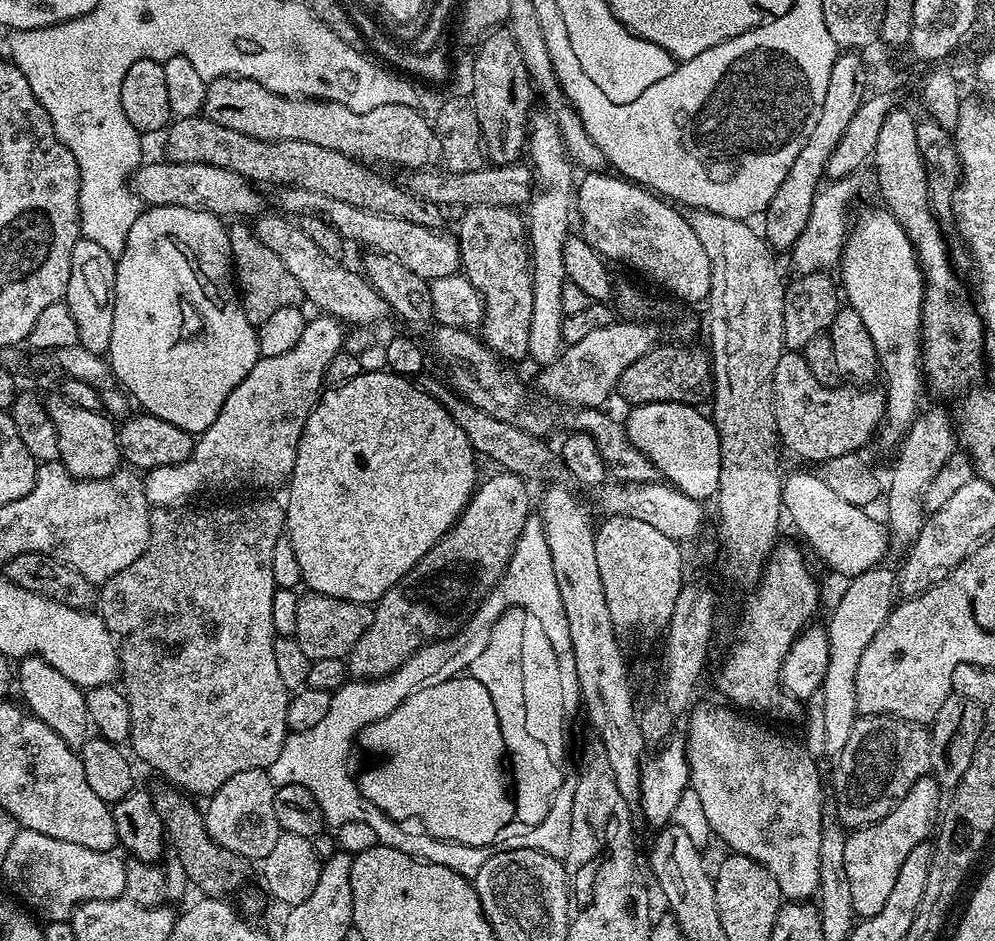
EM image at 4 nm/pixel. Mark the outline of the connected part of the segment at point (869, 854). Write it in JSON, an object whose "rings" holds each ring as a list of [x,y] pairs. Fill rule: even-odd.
{"rings":[[[931,775],[922,777],[877,824],[868,824],[865,828],[855,829],[846,842],[846,874],[850,877],[850,895],[854,897],[854,910],[857,917],[863,918],[878,914],[890,898],[890,890],[898,879],[898,870],[906,862],[906,854],[914,846],[925,843],[933,835],[942,816],[942,789]],[[932,832],[932,833],[931,833]],[[928,835],[930,835],[928,837]]]}

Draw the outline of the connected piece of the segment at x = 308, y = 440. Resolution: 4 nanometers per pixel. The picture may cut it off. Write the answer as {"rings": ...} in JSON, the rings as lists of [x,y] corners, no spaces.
{"rings":[[[366,370],[358,378],[353,378],[352,381],[346,382],[346,386],[338,386],[337,388],[325,387],[324,391],[320,393],[320,400],[314,406],[314,410],[310,414],[310,418],[306,418],[306,426],[302,430],[302,438],[298,442],[298,450],[294,458],[294,470],[290,477],[288,488],[288,504],[286,503],[286,539],[294,546],[294,555],[298,557],[298,570],[300,571],[301,581],[314,592],[321,592],[323,596],[333,596],[334,598],[342,598],[350,602],[358,602],[359,604],[372,604],[375,601],[381,600],[386,594],[386,590],[390,590],[395,584],[403,578],[411,568],[425,556],[427,552],[434,545],[439,542],[442,537],[448,535],[452,530],[452,525],[460,519],[464,508],[468,504],[468,499],[471,498],[473,492],[476,490],[478,477],[476,477],[476,460],[478,461],[478,453],[472,447],[470,438],[466,438],[466,430],[462,430],[462,426],[458,426],[458,422],[454,422],[454,418],[444,408],[443,404],[438,403],[430,393],[427,387],[421,386],[420,388],[407,376],[400,376],[397,372],[391,370],[383,370],[384,372],[372,372]]]}

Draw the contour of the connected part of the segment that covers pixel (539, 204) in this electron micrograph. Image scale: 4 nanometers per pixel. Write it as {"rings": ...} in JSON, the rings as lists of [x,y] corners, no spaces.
{"rings":[[[537,111],[531,117],[528,129],[526,156],[539,185],[526,208],[526,244],[530,249],[532,289],[534,290],[534,314],[530,318],[530,346],[528,356],[537,360],[537,365],[552,364],[560,357],[564,339],[562,322],[562,286],[568,279],[566,266],[562,262],[562,250],[570,235],[568,219],[574,216],[574,165],[568,158],[556,122],[547,111]]]}

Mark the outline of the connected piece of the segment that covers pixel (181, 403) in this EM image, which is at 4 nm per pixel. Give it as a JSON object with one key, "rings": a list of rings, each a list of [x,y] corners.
{"rings":[[[148,206],[140,213],[140,217],[130,226],[130,234],[126,238],[126,246],[122,254],[116,260],[116,285],[114,286],[114,330],[110,330],[110,346],[106,353],[106,359],[112,365],[112,375],[115,383],[133,401],[141,404],[143,411],[150,416],[162,418],[162,422],[170,422],[182,430],[199,434],[206,431],[218,418],[226,398],[254,370],[259,362],[261,354],[256,337],[257,325],[251,324],[244,313],[244,306],[238,295],[238,285],[234,279],[232,267],[232,251],[230,250],[230,238],[225,221],[221,217],[203,212],[202,210],[190,210],[186,206]]]}

